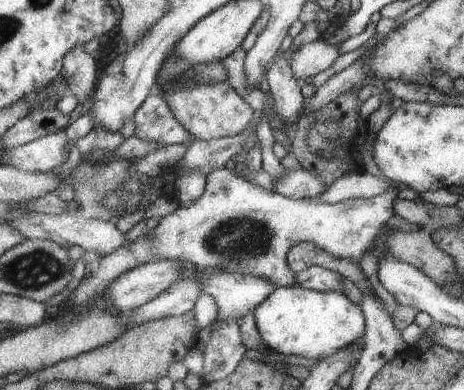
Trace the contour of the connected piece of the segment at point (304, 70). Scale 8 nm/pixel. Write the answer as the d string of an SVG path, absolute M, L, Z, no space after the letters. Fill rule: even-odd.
M321 39L309 44L301 44L293 52L290 63L295 76L304 82L315 78L319 72L327 70L329 66L333 66L339 54L341 54L339 45L332 45L325 39Z

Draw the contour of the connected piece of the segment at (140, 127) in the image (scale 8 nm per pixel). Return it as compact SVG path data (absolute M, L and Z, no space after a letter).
M158 91L152 92L134 114L136 124L134 134L161 145L183 144L193 138L193 134L175 118L169 103Z

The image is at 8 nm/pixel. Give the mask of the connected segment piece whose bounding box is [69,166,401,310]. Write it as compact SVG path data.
M223 166L223 168L217 168L217 170L213 170L211 174L208 175L208 183L203 196L199 198L195 204L191 206L181 207L179 206L175 211L171 214L162 217L158 225L147 232L145 235L141 235L137 237L134 242L130 242L130 244L125 244L125 248L119 248L117 252L113 252L109 256L105 256L105 258L101 259L99 264L95 264L97 270L91 272L91 276L87 276L84 278L77 288L72 292L69 296L72 303L74 304L71 308L75 310L75 308L79 308L79 306L83 306L83 304L89 304L89 302L93 302L93 300L97 300L97 296L101 296L101 292L105 292L105 288L109 288L109 284L113 284L113 280L117 280L119 276L123 276L127 274L127 272L131 272L135 270L135 268L139 268L143 266L143 264L149 264L154 262L159 262L159 260L169 260L169 259L176 259L176 260L183 260L184 262L191 262L191 264L195 265L196 267L201 268L223 268L223 270L229 270L229 273L235 274L255 274L255 276L261 276L261 278L269 278L269 281L275 287L287 287L287 286L294 286L297 284L295 282L295 275L296 273L288 266L288 261L286 259L286 255L289 254L289 250L295 246L295 244L299 244L301 242L313 242L313 244L317 244L317 246L321 246L323 250L327 250L331 256L337 256L337 258L353 258L357 264L361 264L361 260L363 260L363 256L365 256L365 252L369 252L369 250L379 250L382 255L385 257L389 256L387 252L387 246L385 246L386 239L388 238L389 234L393 234L395 229L393 228L385 228L385 226L389 226L389 220L395 216L396 213L396 200L397 194L401 187L393 188L393 190L389 190L389 192L385 192L385 194L380 194L376 197L371 198L352 198L349 200L344 200L343 202L338 202L335 204L329 204L329 202L325 202L325 200L315 200L315 197L307 197L301 200L295 200L286 196L283 196L281 193L277 193L276 191L272 190L265 190L261 186L257 186L253 184L253 182L247 182L242 177L239 177L237 172L233 173L229 168Z

